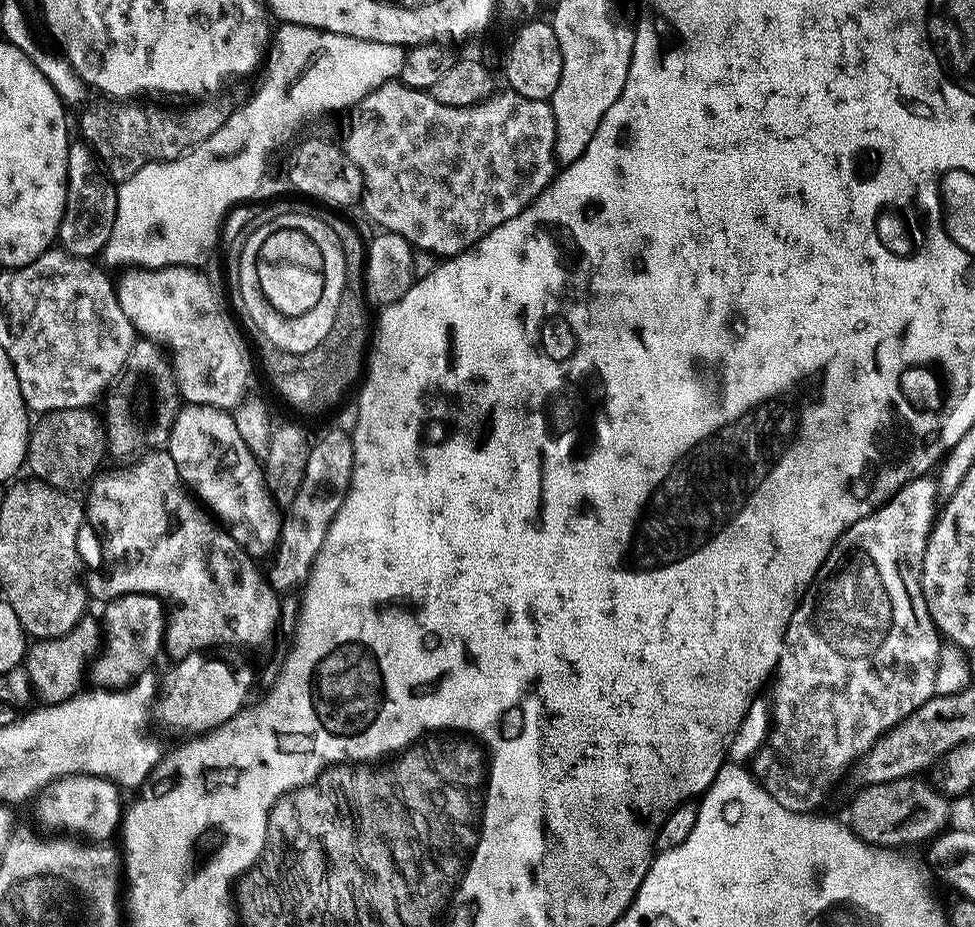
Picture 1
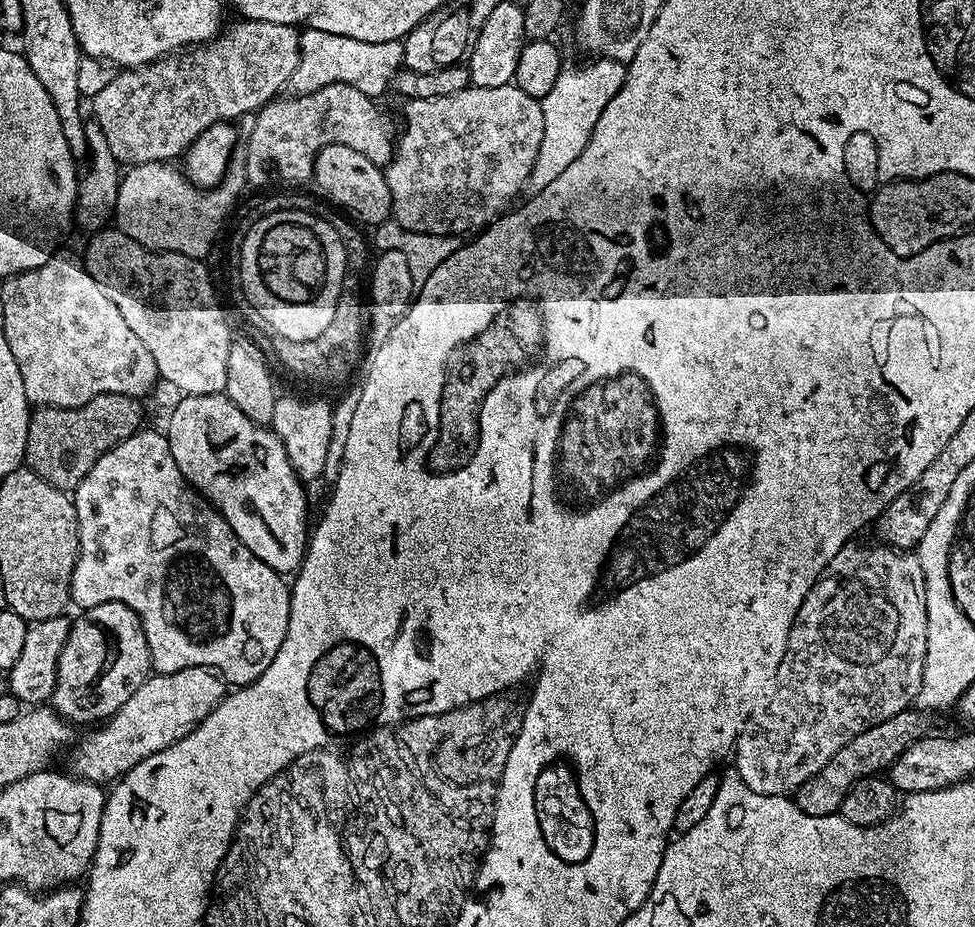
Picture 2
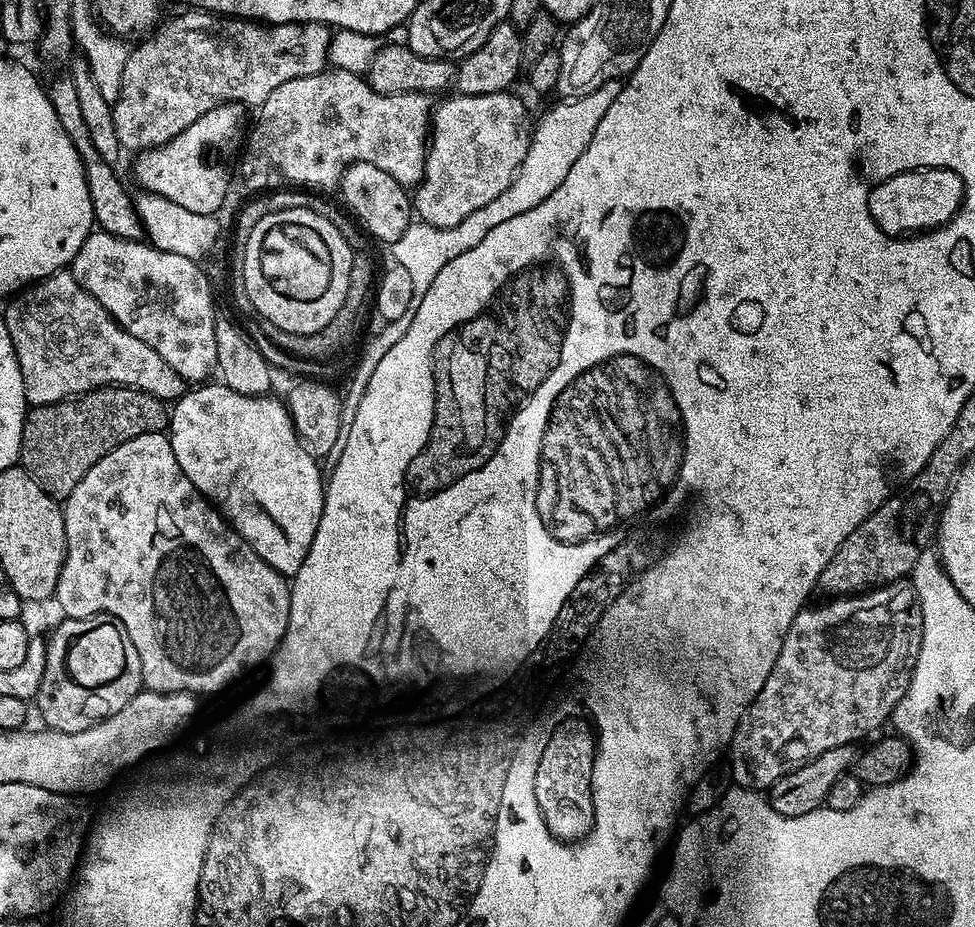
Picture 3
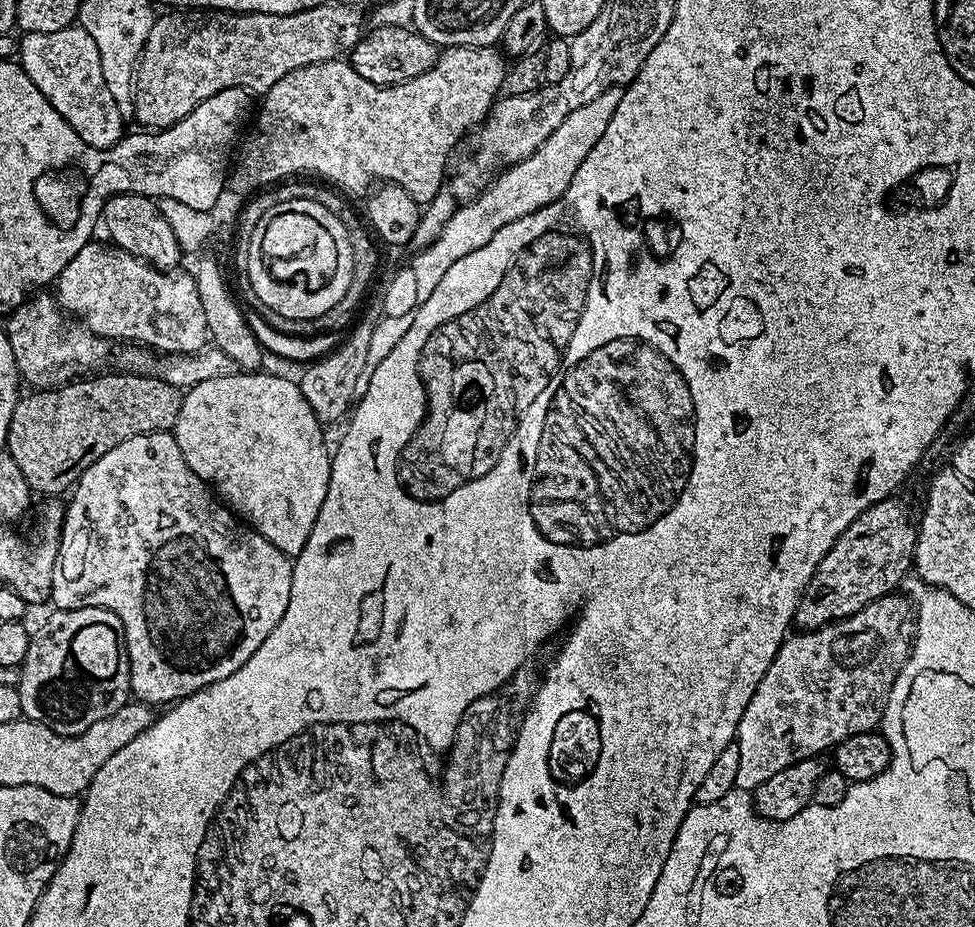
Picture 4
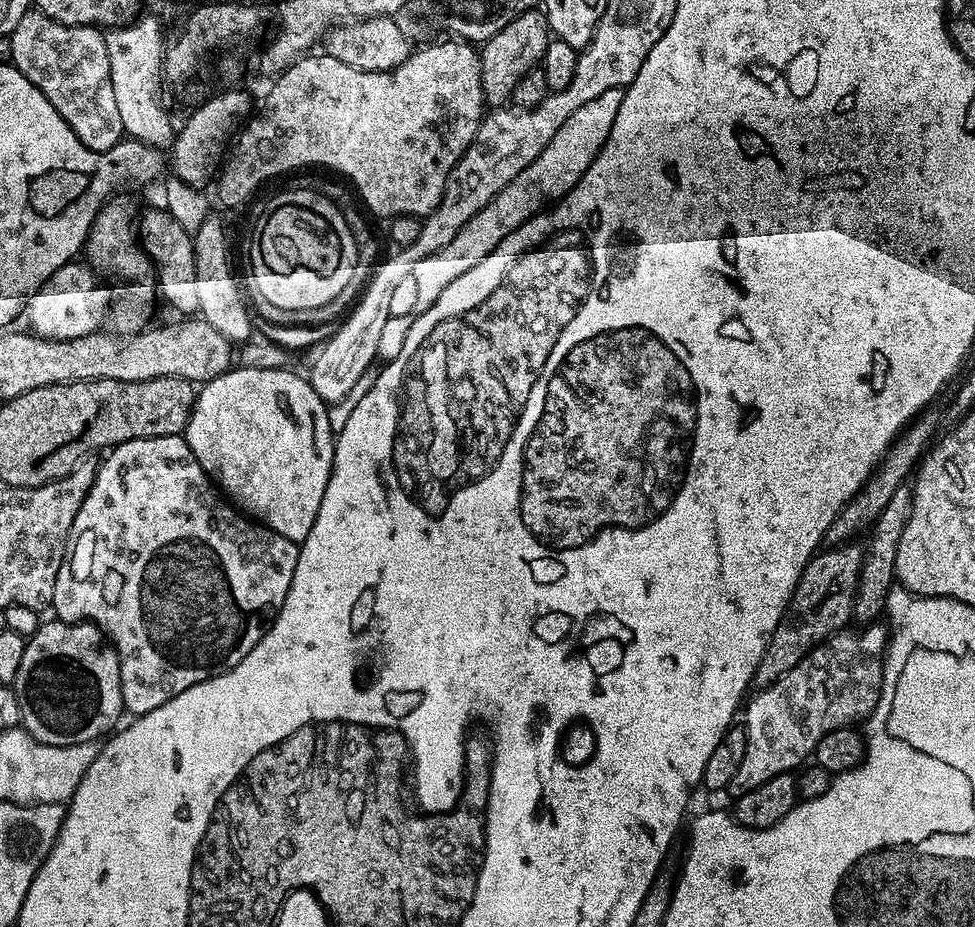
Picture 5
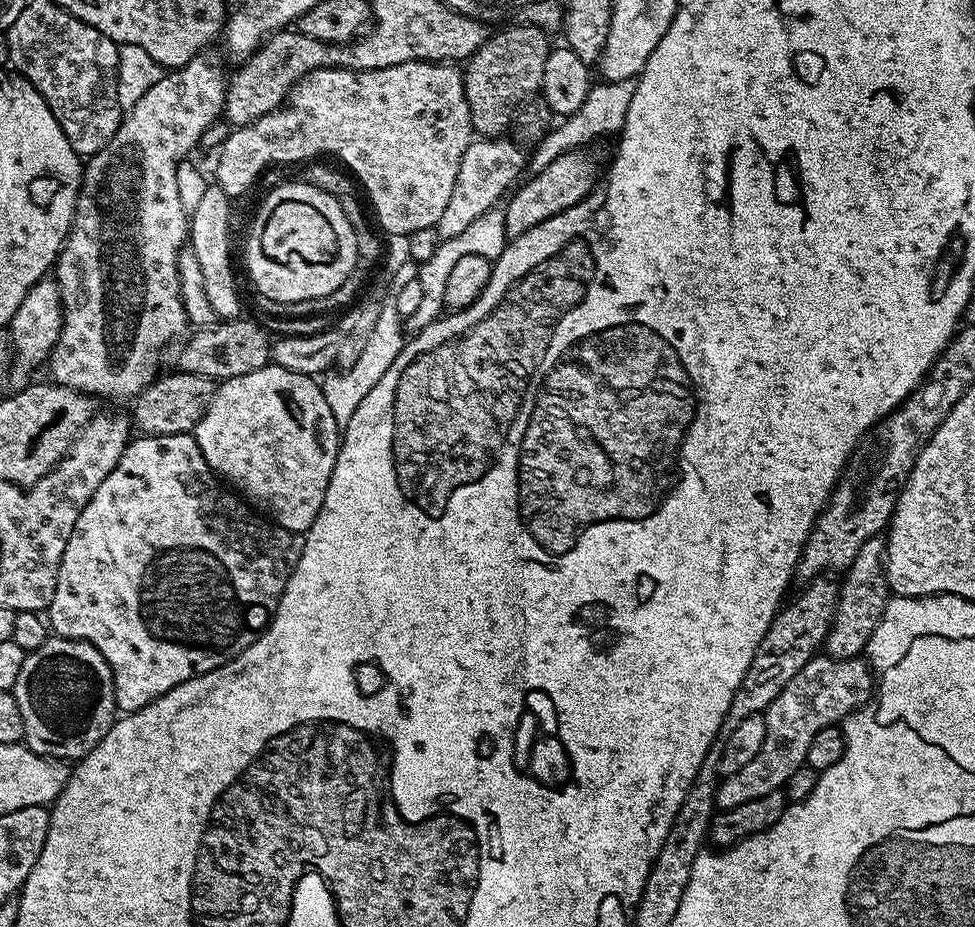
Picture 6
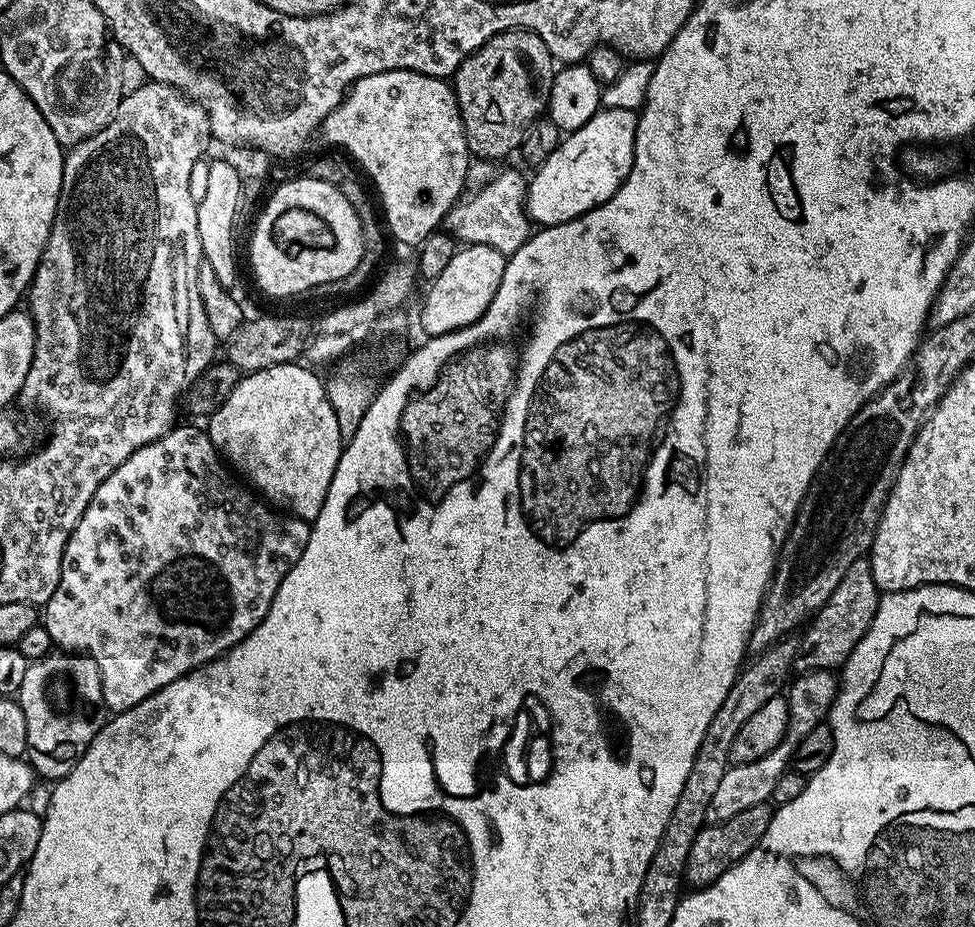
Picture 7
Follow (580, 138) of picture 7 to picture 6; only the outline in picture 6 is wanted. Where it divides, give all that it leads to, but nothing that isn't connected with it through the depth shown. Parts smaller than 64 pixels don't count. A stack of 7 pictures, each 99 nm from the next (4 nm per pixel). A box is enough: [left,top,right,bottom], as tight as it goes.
[504,150,598,239]

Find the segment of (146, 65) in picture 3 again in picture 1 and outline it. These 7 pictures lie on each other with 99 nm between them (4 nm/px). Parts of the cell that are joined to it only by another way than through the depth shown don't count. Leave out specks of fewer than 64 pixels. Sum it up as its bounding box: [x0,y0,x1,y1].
[79,98,229,182]

